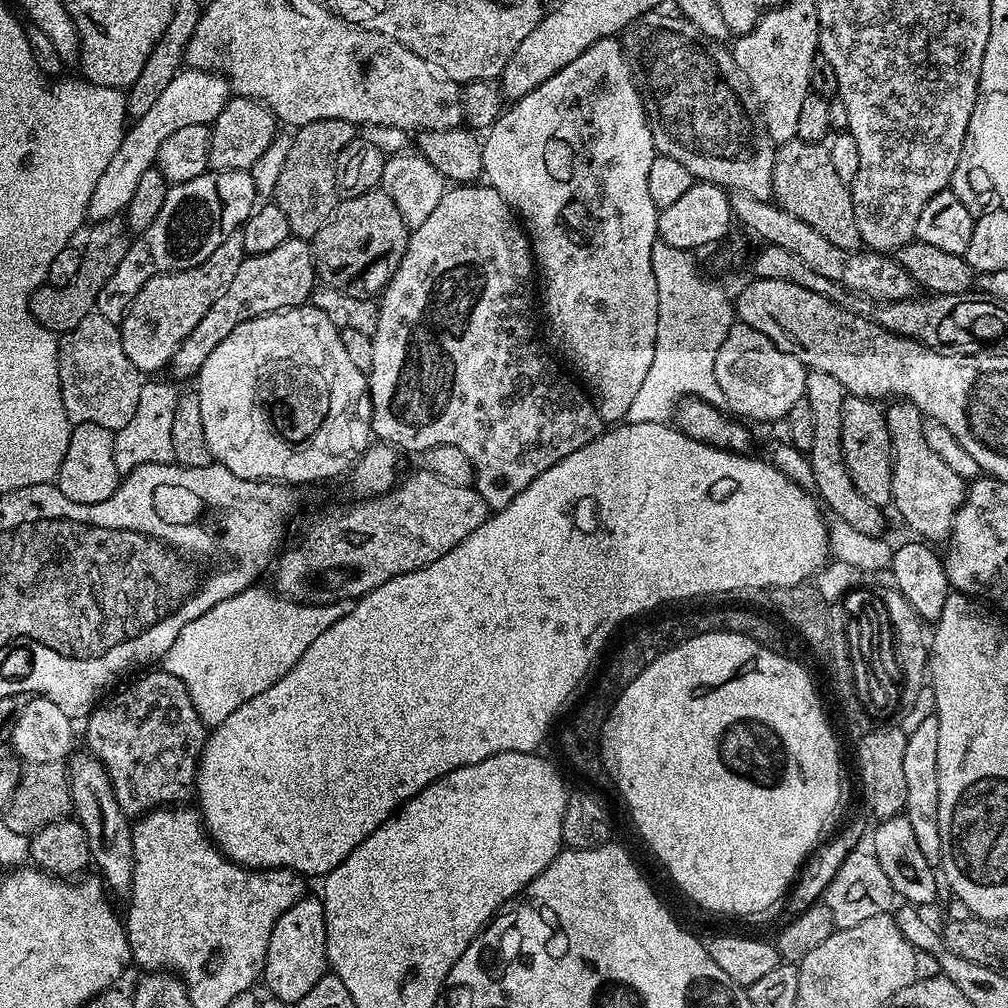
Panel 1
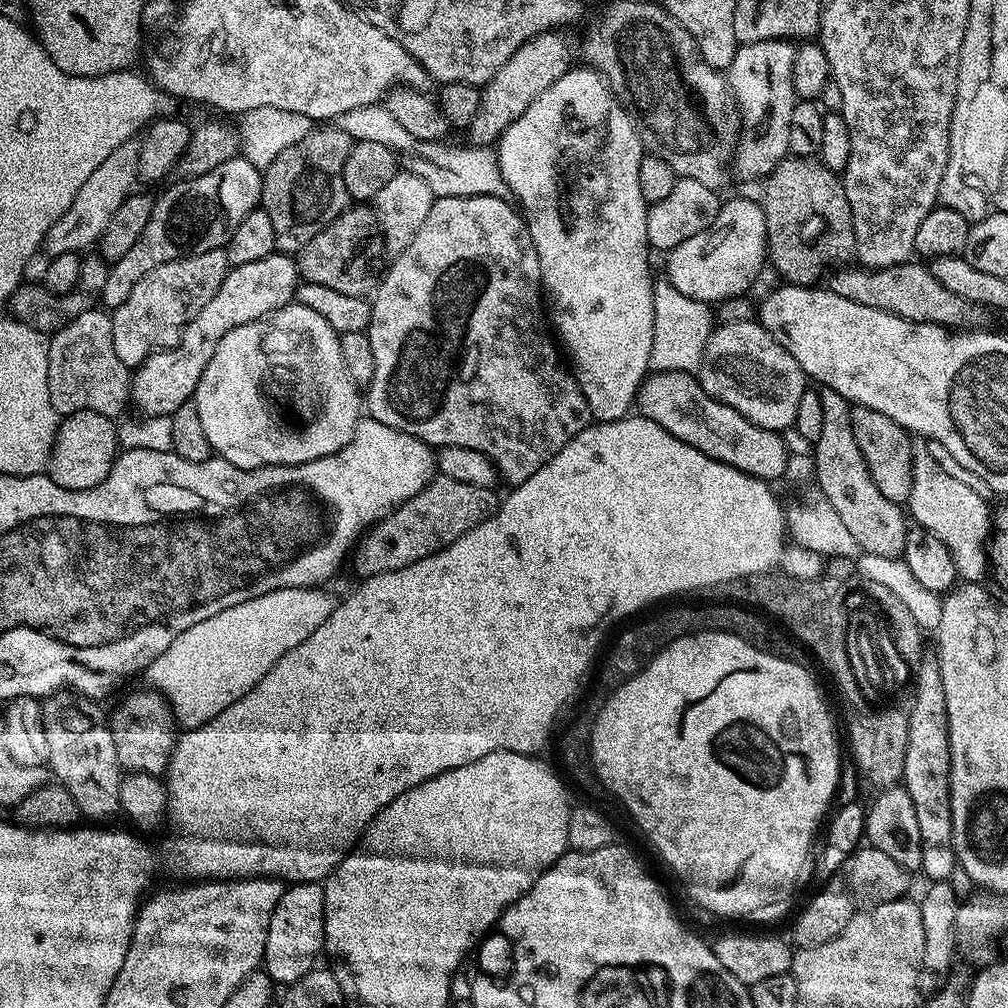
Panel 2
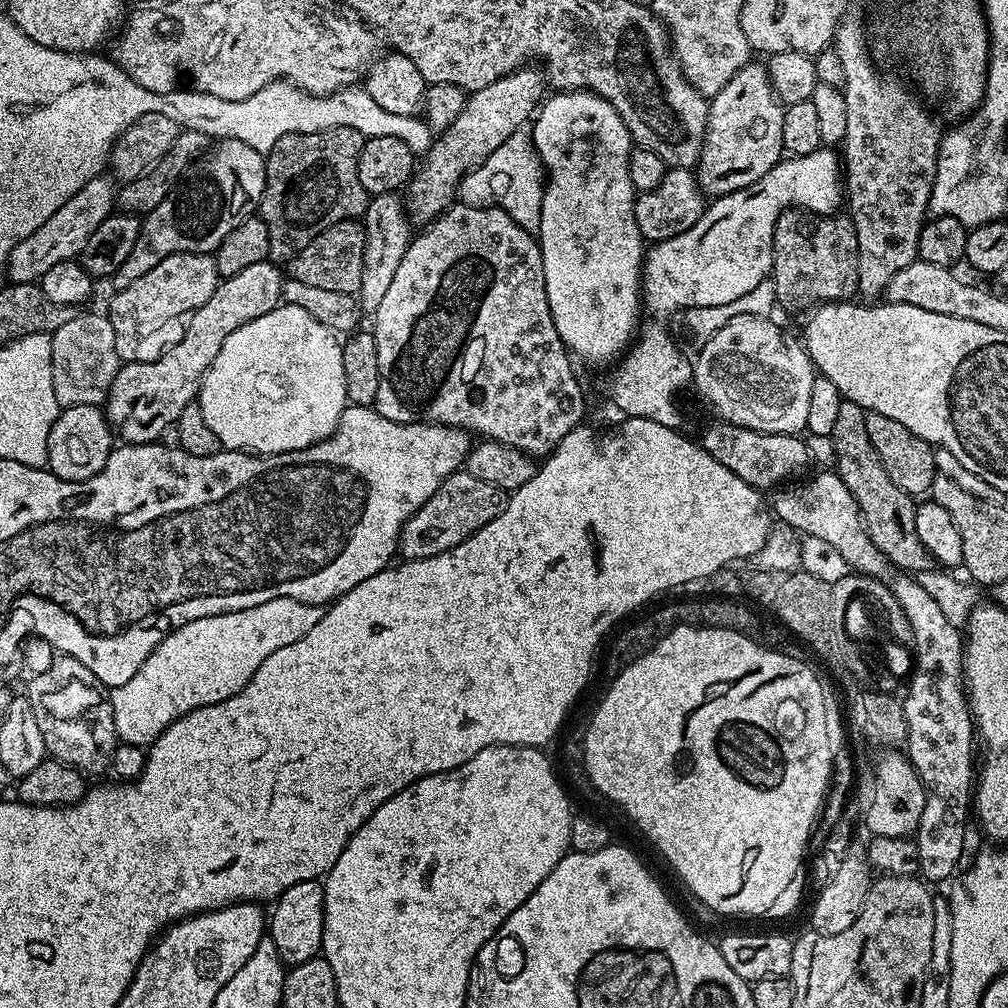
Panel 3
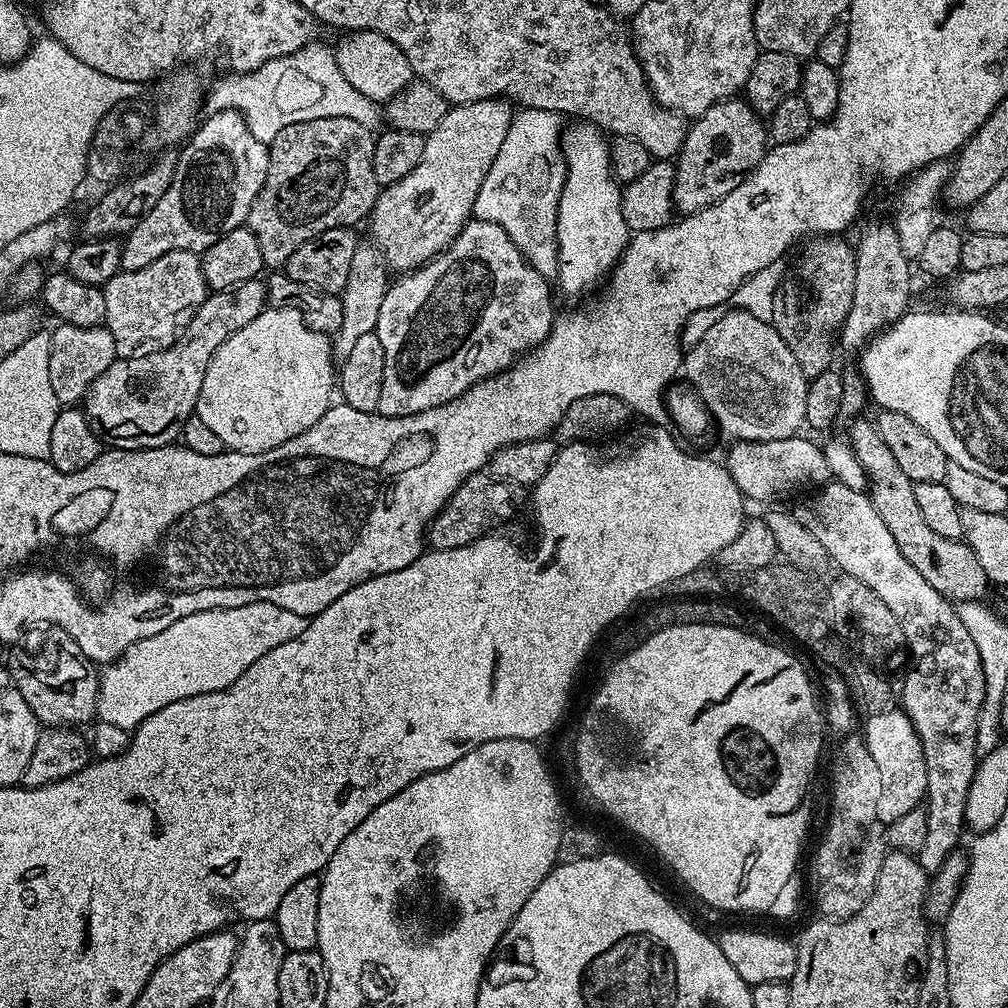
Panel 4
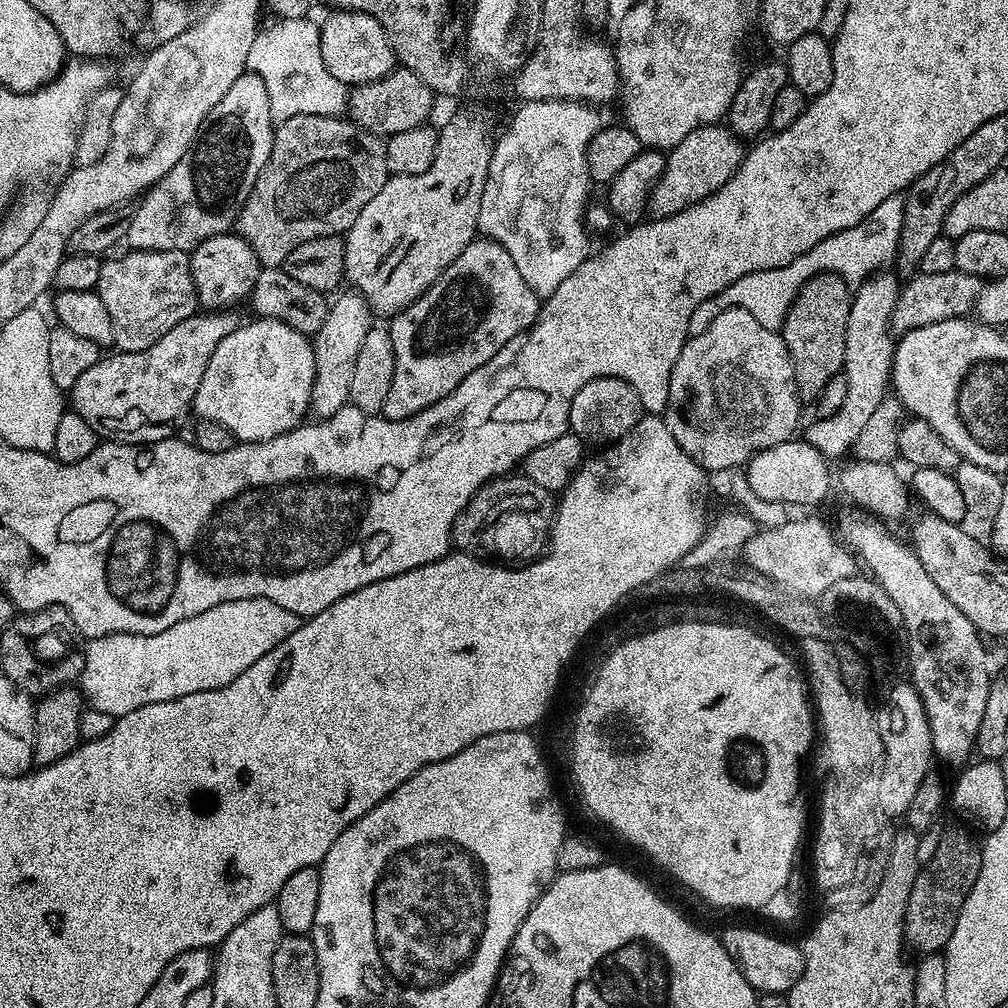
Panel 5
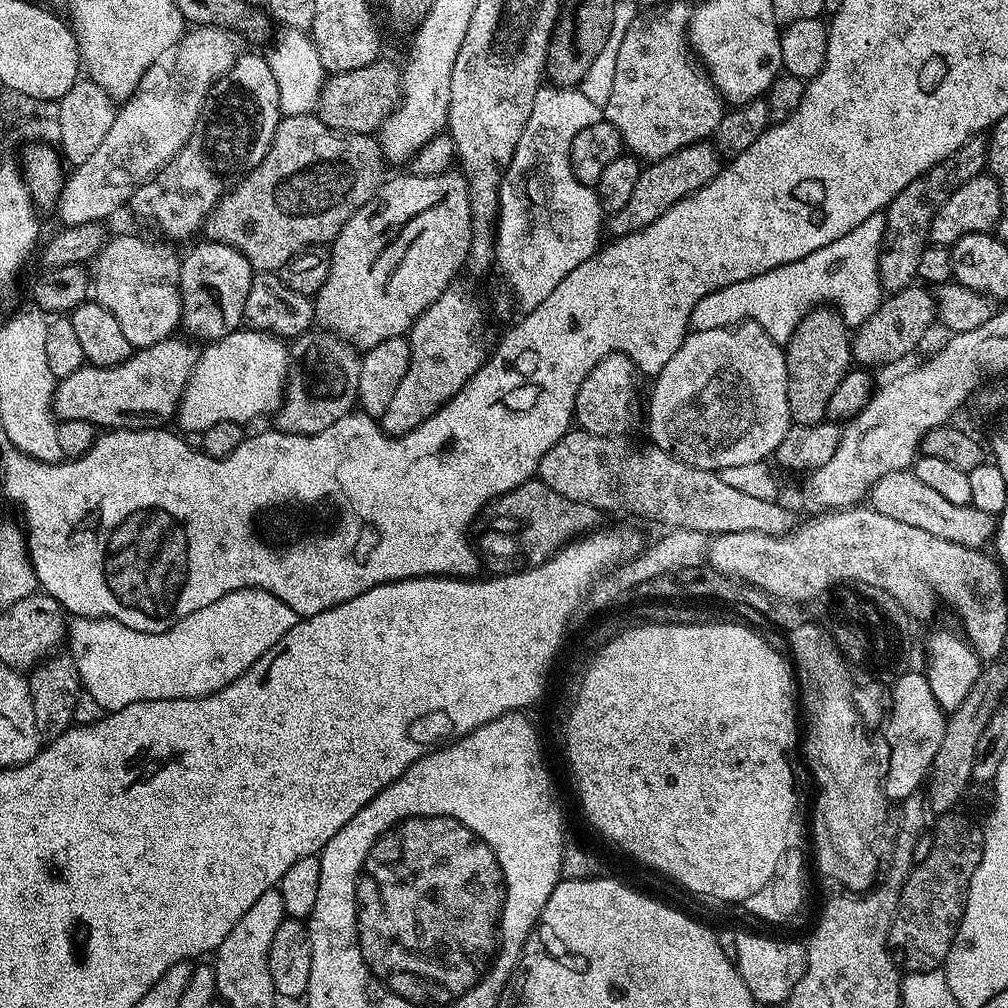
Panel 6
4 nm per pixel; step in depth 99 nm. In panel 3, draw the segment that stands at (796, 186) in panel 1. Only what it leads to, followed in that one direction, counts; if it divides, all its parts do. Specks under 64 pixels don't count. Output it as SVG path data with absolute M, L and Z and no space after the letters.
M798 208L782 213L772 235L770 279L776 286L777 301L788 308L808 310L822 304L851 301L858 292L858 238L851 216L817 216Z

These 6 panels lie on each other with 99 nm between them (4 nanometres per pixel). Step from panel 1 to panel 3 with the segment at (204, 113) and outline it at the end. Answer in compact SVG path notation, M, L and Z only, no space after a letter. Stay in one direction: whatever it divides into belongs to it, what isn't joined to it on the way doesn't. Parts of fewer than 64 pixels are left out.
M107 175L94 177L86 182L86 186L82 186L82 190L78 190L78 194L74 194L74 198L70 198L70 202L66 202L66 206L58 206L58 210L54 210L54 214L50 214L50 218L46 218L46 222L42 222L42 226L30 234L30 238L22 238L22 242L10 250L7 279L14 284L34 284L57 262L77 259L90 234L94 234L98 225L114 211L118 192L115 187L112 189L111 183L113 181Z

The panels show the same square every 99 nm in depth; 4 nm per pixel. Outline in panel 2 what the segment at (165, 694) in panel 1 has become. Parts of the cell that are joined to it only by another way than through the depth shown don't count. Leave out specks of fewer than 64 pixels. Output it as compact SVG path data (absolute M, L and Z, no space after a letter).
M155 690L147 691L130 693L110 712L110 727L121 769L125 773L145 772L160 778L167 773L172 760L172 751L178 741L178 725L167 698Z

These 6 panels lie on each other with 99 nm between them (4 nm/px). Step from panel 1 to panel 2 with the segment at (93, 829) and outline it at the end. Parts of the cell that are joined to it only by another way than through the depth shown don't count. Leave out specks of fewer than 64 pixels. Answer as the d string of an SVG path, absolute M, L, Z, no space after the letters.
M57 694L42 704L46 740L50 742L47 767L61 788L65 788L78 802L81 817L88 822L108 822L111 816L120 816L120 782L122 769L109 717L99 703L81 699L80 708L68 694Z

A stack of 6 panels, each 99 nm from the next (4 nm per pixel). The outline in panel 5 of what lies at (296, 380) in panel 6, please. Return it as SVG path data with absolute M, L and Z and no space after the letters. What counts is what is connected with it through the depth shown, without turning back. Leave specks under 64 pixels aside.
M355 290L347 291L341 291L335 297L337 300L331 301L326 322L322 322L322 330L318 330L316 335L311 337L316 373L310 412L316 418L332 416L349 403L350 385L354 378L354 365L358 362L358 350L362 347L366 334L374 327L374 313L368 307L368 301Z

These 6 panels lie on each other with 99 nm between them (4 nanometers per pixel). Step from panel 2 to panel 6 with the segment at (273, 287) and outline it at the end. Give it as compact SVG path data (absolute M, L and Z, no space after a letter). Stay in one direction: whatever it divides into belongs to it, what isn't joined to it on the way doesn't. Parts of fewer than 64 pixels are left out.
M169 338L154 346L146 346L133 351L132 357L126 362L115 364L109 368L99 368L93 364L85 363L84 367L74 370L74 374L59 377L55 381L56 389L52 395L52 410L57 421L90 422L100 430L163 428L171 425L175 421L180 399L186 390L186 382L190 382L190 374L201 353L201 349L191 339L176 339Z

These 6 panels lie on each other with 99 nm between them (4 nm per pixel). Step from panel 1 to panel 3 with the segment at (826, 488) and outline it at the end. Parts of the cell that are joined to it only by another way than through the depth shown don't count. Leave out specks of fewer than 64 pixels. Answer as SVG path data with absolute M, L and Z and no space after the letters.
M841 399L838 418L834 421L831 434L834 471L840 476L846 489L850 490L860 511L864 529L868 532L874 546L885 556L887 563L904 574L929 571L934 561L928 555L926 546L918 542L918 530L914 530L917 501L903 492L886 474L870 438L866 434L865 409L858 402Z

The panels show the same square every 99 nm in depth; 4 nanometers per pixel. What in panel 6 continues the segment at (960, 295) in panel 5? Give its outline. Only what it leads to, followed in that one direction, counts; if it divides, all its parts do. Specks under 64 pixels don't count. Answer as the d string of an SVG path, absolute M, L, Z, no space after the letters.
M913 286L885 295L878 310L874 310L874 314L870 314L870 318L866 318L866 322L855 329L851 337L852 359L860 366L892 364L910 355L923 342L924 335L937 320L936 297L927 287Z

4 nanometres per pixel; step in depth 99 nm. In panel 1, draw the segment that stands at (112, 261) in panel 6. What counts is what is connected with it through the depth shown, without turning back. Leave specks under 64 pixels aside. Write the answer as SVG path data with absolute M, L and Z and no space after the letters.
M233 234L224 238L222 246L218 246L206 262L181 272L167 272L150 278L146 286L138 290L118 325L126 358L130 358L142 374L156 372L159 368L167 369L172 355L188 337L190 330L202 322L206 310L210 310L210 306L214 306L218 297L229 288L230 282L234 282L234 274L238 274L238 266L242 266L245 255L242 238Z

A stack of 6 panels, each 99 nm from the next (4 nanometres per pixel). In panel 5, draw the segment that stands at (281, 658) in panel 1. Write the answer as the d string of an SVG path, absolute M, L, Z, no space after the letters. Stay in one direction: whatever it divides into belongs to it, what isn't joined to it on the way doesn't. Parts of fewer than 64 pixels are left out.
M242 598L234 602L222 602L218 606L210 606L210 610L202 610L202 614L194 618L174 622L174 626L158 634L139 636L119 632L97 640L89 639L84 649L84 669L78 684L85 701L91 707L119 718L130 714L130 710L138 710L138 706L170 702L186 694L218 690L234 682L234 678L238 678L242 670L250 670L250 666L254 666L254 662L262 658L262 654L270 654L270 650L274 650L278 642L290 638L290 634L294 634L301 623L301 617L290 610L282 610L278 602L270 602L266 598Z

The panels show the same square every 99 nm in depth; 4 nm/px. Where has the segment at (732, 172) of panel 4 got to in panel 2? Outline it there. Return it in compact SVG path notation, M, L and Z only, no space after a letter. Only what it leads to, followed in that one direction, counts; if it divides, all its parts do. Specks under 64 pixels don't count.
M763 40L739 45L726 79L743 120L742 135L736 146L734 172L748 180L767 178L789 155L790 118L798 102L794 90L794 60L797 45L792 40Z

